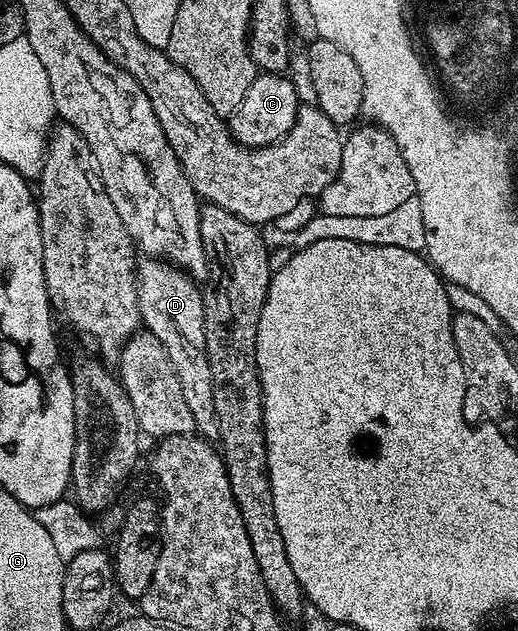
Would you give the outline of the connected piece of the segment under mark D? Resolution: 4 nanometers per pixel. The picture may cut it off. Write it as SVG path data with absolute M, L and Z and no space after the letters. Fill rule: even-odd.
M150 260L147 266L139 265L136 270L138 279L138 317L141 325L168 352L176 380L184 392L184 404L192 412L195 431L201 437L217 439L218 421L216 404L212 400L212 368L206 355L206 309L202 306L203 291L199 283L184 270L162 260Z

